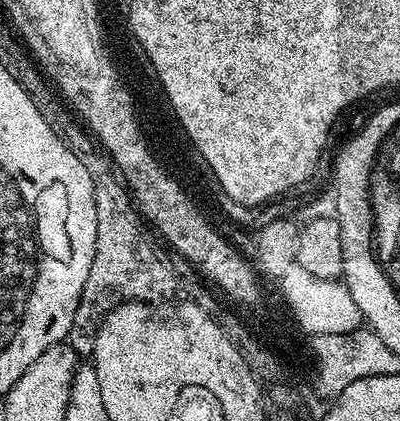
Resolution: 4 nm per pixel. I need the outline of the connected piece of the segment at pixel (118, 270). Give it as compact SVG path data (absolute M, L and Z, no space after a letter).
M31 59L31 61L27 64L21 64L21 79L19 82L24 86L27 90L27 94L34 102L37 103L37 108L43 114L43 118L45 120L53 120L53 128L56 130L58 136L60 136L61 141L68 146L70 150L76 154L76 156L83 162L83 166L87 166L87 170L91 174L91 178L93 179L93 193L95 194L95 258L91 258L91 270L87 270L87 282L83 282L83 294L79 298L79 306L75 310L75 318L73 320L74 329L80 330L80 328L85 328L89 324L89 320L93 320L92 322L100 322L104 320L105 315L112 310L112 308L117 308L121 304L129 304L132 300L143 300L146 302L169 302L174 299L178 295L179 287L177 288L177 272L173 269L173 260L168 256L167 253L161 249L162 241L158 238L151 238L147 236L147 226L143 226L141 223L137 222L137 218L133 216L133 212L129 211L129 204L126 203L125 196L122 195L121 188L117 187L117 184L114 183L114 179L111 178L110 173L107 171L106 163L102 159L98 157L98 155L92 152L92 145L89 142L89 136L86 132L86 129L82 127L80 123L70 113L67 111L66 105L62 103L60 99L55 95L54 89L50 87L47 83L46 77L43 75L41 68L37 66L36 63Z

